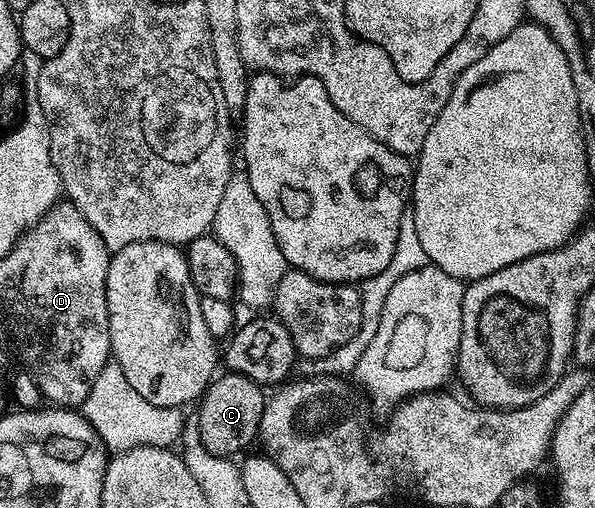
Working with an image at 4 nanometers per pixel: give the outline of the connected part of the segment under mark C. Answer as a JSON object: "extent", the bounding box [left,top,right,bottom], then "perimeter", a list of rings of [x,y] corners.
{"extent":[197,372,266,456],"perimeter":[[[225,372],[218,375],[206,389],[197,406],[199,412],[200,442],[209,452],[224,456],[235,456],[251,440],[256,439],[260,418],[266,404],[266,393],[259,385],[244,375]]]}

